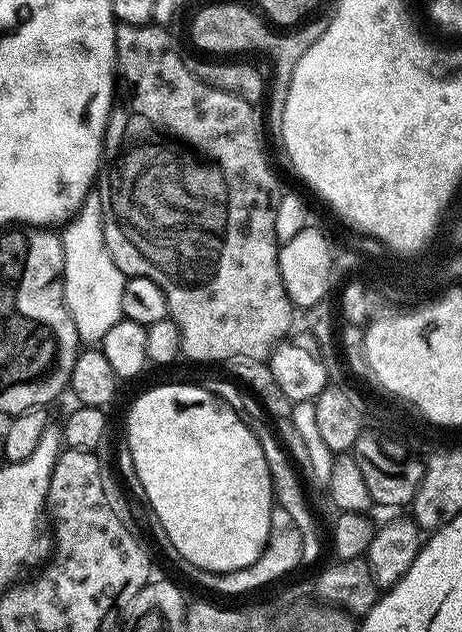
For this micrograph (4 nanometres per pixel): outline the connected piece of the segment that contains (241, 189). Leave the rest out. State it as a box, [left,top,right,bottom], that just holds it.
[97,23,297,365]

